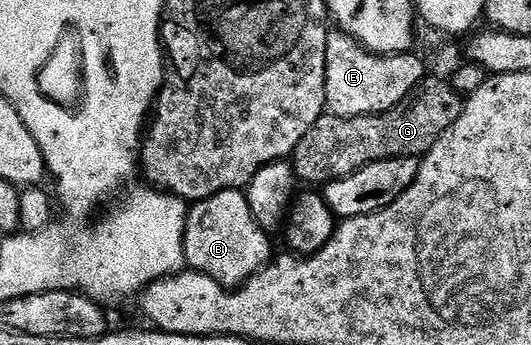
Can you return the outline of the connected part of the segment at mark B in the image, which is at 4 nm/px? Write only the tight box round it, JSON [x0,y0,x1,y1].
[183,188,272,288]

